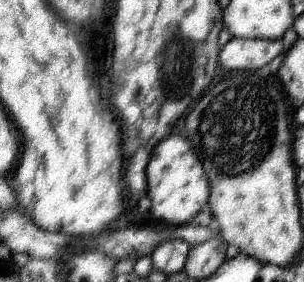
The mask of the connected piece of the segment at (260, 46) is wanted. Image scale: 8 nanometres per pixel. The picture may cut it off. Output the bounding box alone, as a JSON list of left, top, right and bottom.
[222,38,285,72]

